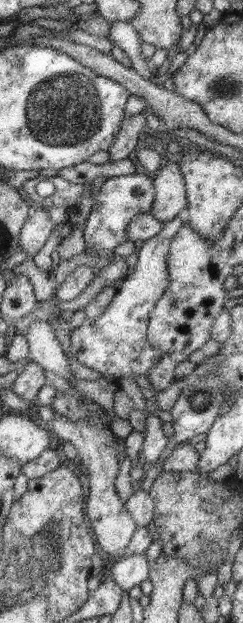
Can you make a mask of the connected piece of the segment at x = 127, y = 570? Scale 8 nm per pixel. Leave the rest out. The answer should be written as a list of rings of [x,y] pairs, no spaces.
[[[146,553],[126,557],[112,565],[111,579],[118,584],[123,592],[130,592],[135,586],[140,586],[145,580],[150,577],[148,572],[148,558]]]

